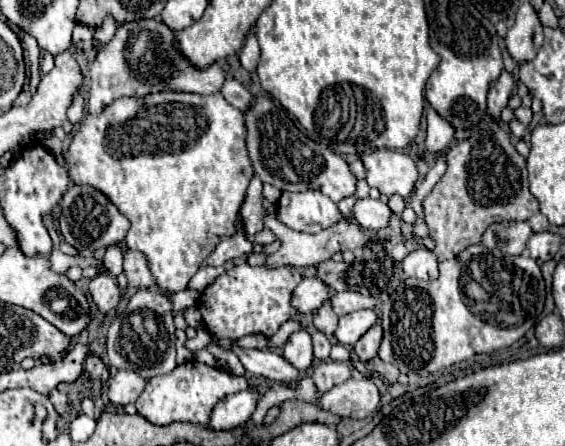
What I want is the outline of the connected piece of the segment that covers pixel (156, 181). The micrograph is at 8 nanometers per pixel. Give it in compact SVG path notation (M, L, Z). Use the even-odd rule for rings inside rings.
M156 92L156 94L146 94L146 96L124 96L114 100L112 104L108 104L102 114L98 116L86 116L84 122L80 124L80 130L72 136L70 148L68 148L68 176L74 184L88 184L98 188L100 192L104 192L112 204L132 222L132 230L128 230L126 234L126 246L130 250L140 250L146 254L148 262L150 262L150 270L156 276L156 284L168 292L180 292L186 290L190 278L198 272L200 262L204 262L212 250L216 248L220 236L228 236L234 234L234 222L238 218L238 210L244 202L246 196L246 188L250 184L250 178L254 176L254 168L252 168L252 160L248 156L246 150L246 124L244 124L244 114L238 112L234 106L230 106L222 92L210 94L210 96L202 96L202 94L190 94L190 92Z

